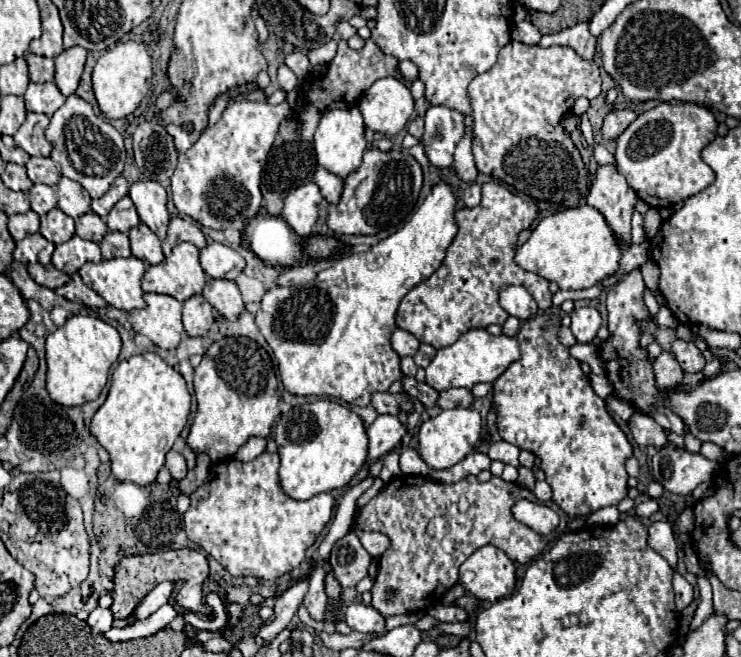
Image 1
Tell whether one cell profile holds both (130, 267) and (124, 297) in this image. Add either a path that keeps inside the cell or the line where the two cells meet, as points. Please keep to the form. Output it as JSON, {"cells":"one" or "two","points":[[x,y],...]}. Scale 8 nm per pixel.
{"cells":"one","points":[[129,284],[121,291]]}

